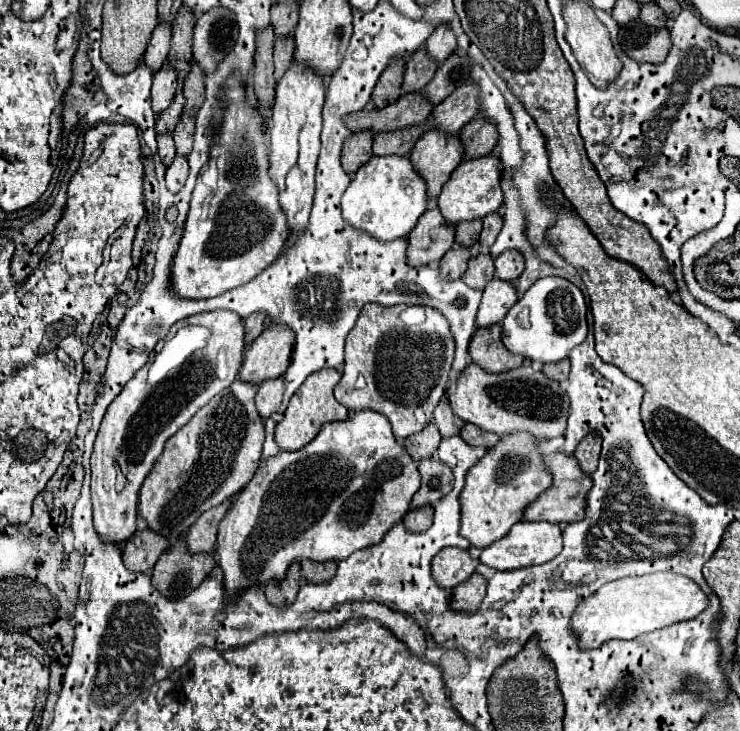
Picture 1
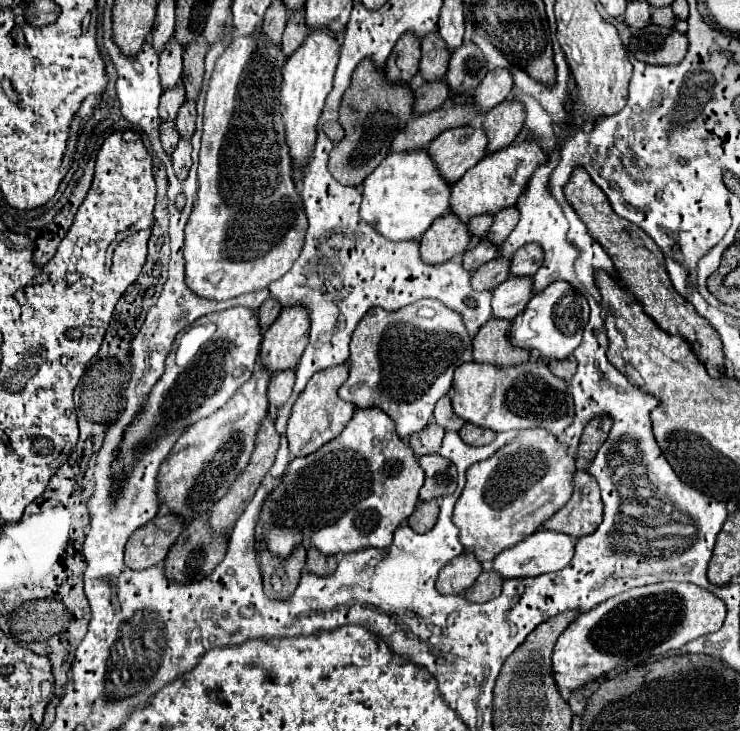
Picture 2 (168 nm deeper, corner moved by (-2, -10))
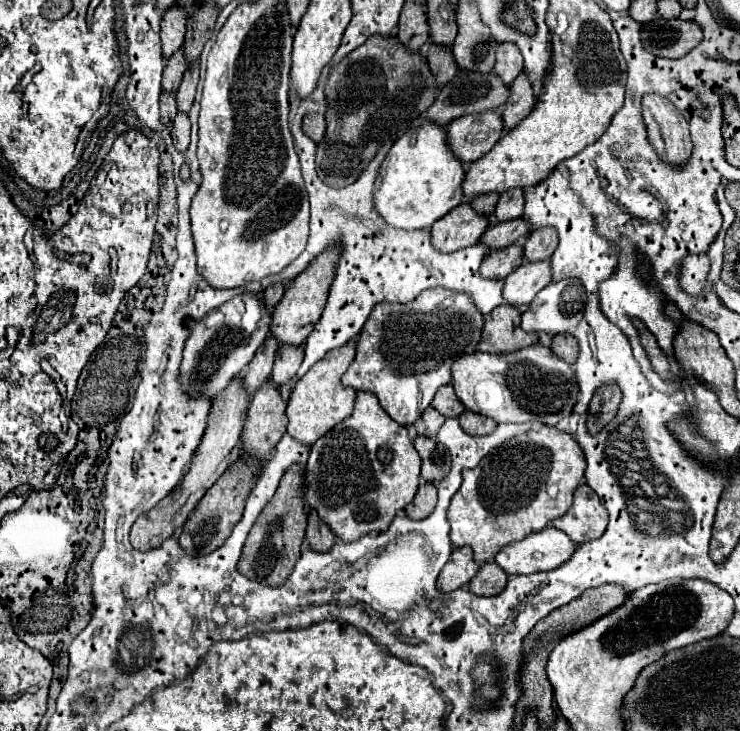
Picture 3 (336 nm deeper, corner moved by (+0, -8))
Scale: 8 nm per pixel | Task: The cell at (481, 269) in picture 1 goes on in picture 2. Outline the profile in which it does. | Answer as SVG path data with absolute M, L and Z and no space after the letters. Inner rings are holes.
M499 257L483 263L473 275L471 275L471 287L475 291L493 291L499 283L503 283L509 277L509 261Z

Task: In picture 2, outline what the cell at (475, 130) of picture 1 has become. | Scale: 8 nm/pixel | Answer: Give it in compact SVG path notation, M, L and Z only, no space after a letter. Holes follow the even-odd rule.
M505 101L493 107L483 119L483 129L489 137L487 151L489 153L499 151L499 143L501 149L511 145L521 131L523 119L525 119L525 109L517 101Z

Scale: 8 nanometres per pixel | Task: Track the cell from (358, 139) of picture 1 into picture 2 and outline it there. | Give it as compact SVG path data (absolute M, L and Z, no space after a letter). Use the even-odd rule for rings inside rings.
M363 61L353 75L353 83L343 97L341 105L341 125L345 137L335 145L329 155L329 171L343 185L361 185L363 179L385 159L389 153L391 139L407 125L411 119L413 95L407 85L391 85L381 69Z

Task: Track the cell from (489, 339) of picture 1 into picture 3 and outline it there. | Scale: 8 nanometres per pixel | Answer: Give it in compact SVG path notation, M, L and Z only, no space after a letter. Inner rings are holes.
M499 305L487 315L483 337L477 345L487 353L511 353L537 343L537 333L525 333L519 325L521 311L513 305Z

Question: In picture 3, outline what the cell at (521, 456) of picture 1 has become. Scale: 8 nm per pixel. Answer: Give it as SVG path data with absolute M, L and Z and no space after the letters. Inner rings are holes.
M541 427L491 451L473 469L463 469L463 483L449 505L451 543L469 545L477 563L493 559L505 545L521 541L567 513L573 491L583 481L585 455L579 443L563 431Z

